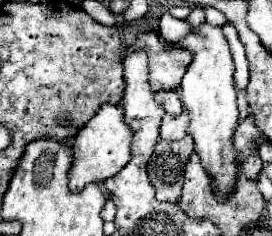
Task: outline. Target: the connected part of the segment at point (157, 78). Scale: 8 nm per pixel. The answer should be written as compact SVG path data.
M151 30L139 32L137 40L131 46L127 46L121 56L135 52L135 50L145 50L149 58L149 84L153 92L177 90L189 60L193 60L193 56L185 52L185 48L163 44L159 34Z

